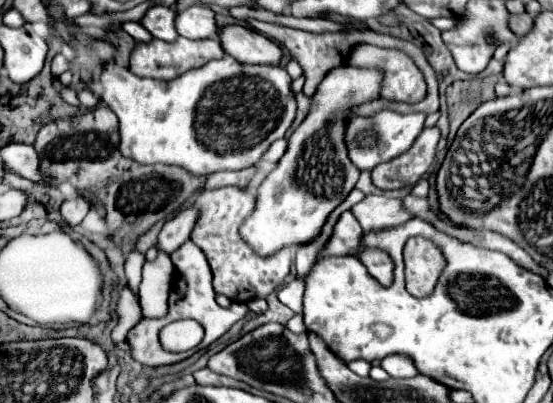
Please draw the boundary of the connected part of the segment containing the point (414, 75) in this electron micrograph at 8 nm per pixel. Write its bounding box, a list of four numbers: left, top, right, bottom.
[349,43,427,103]

